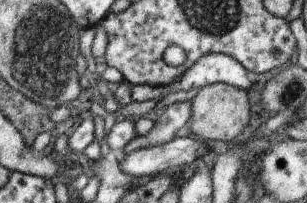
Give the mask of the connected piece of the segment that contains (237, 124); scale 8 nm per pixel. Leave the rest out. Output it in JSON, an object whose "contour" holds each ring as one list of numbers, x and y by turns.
{"contour":[[213,83,201,87,188,102,190,106,191,134,199,140,223,140,229,142,242,130,247,130,251,113,245,92,225,83]]}

